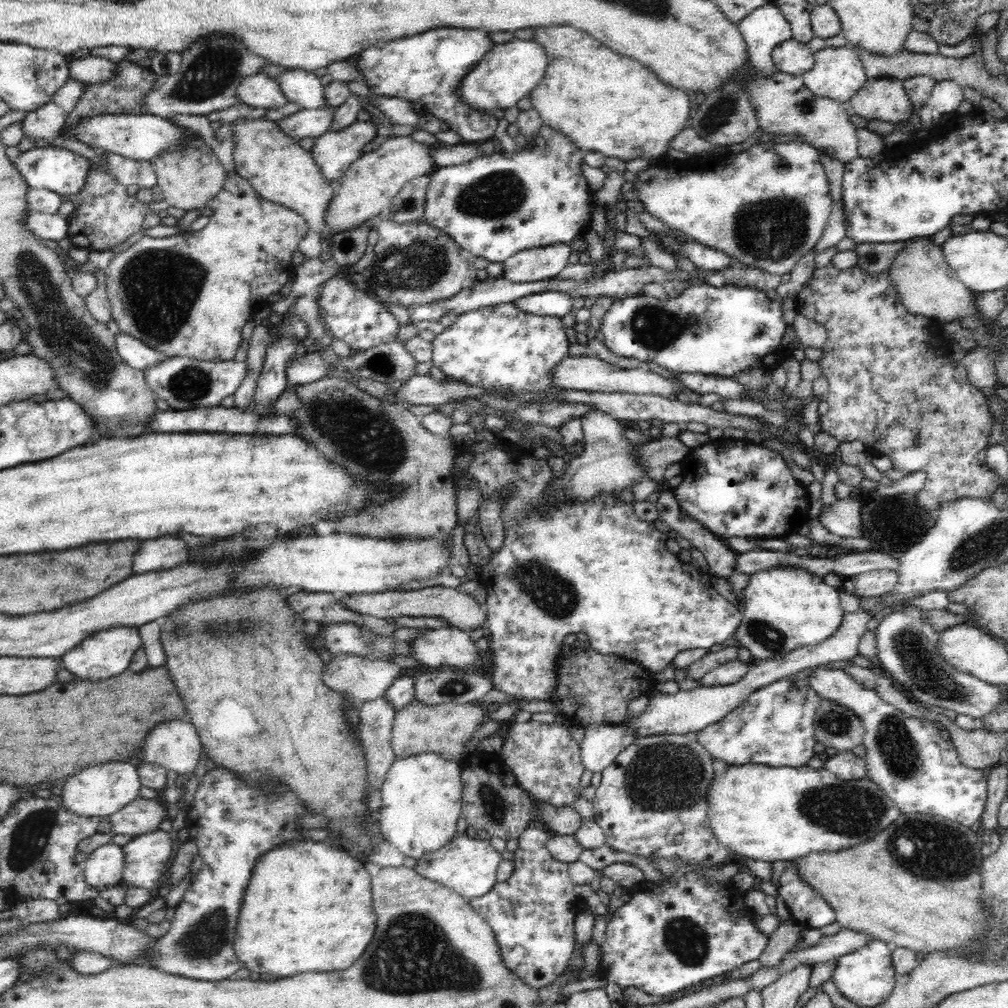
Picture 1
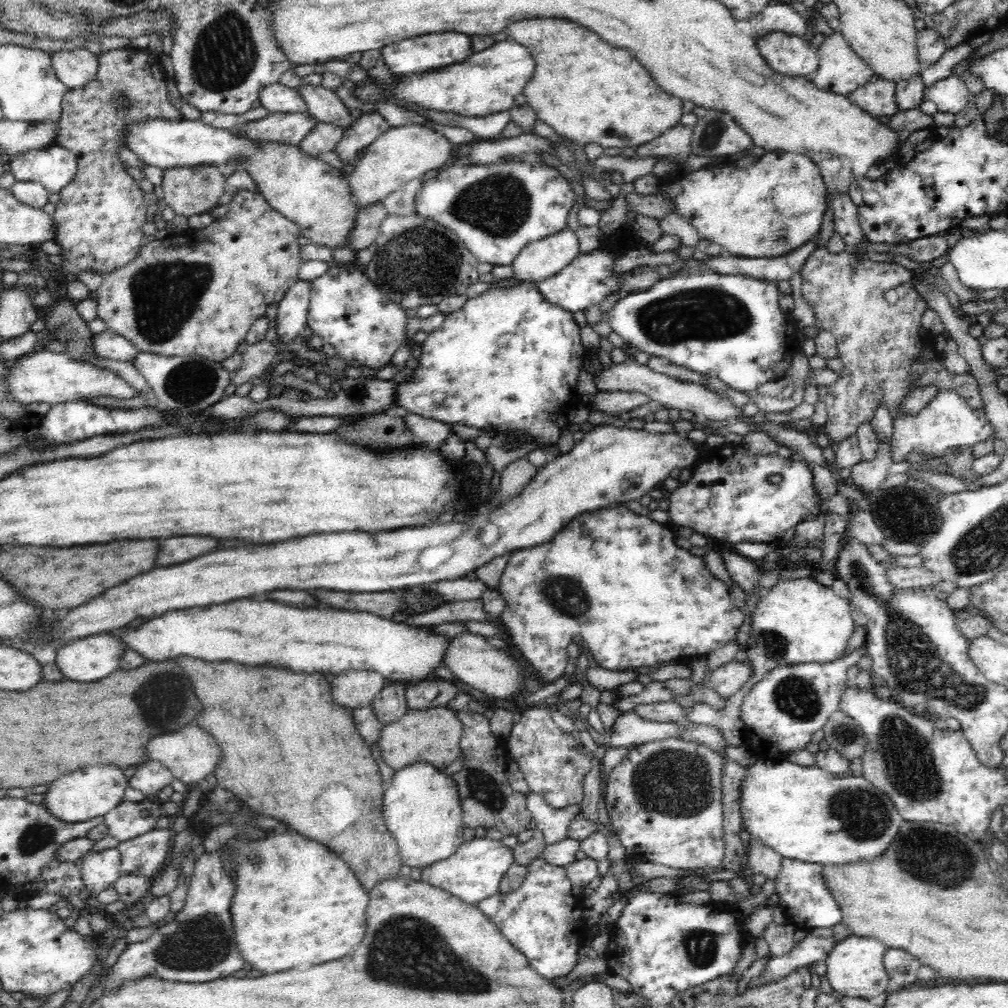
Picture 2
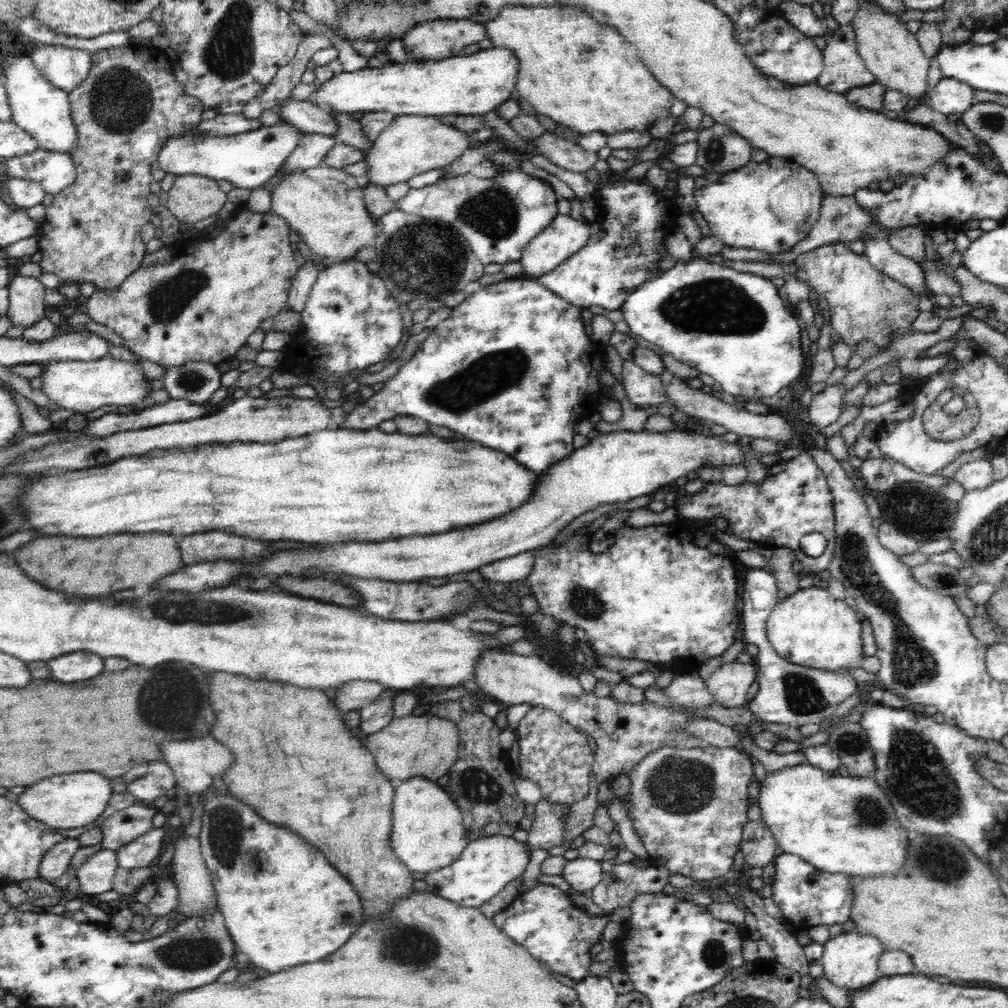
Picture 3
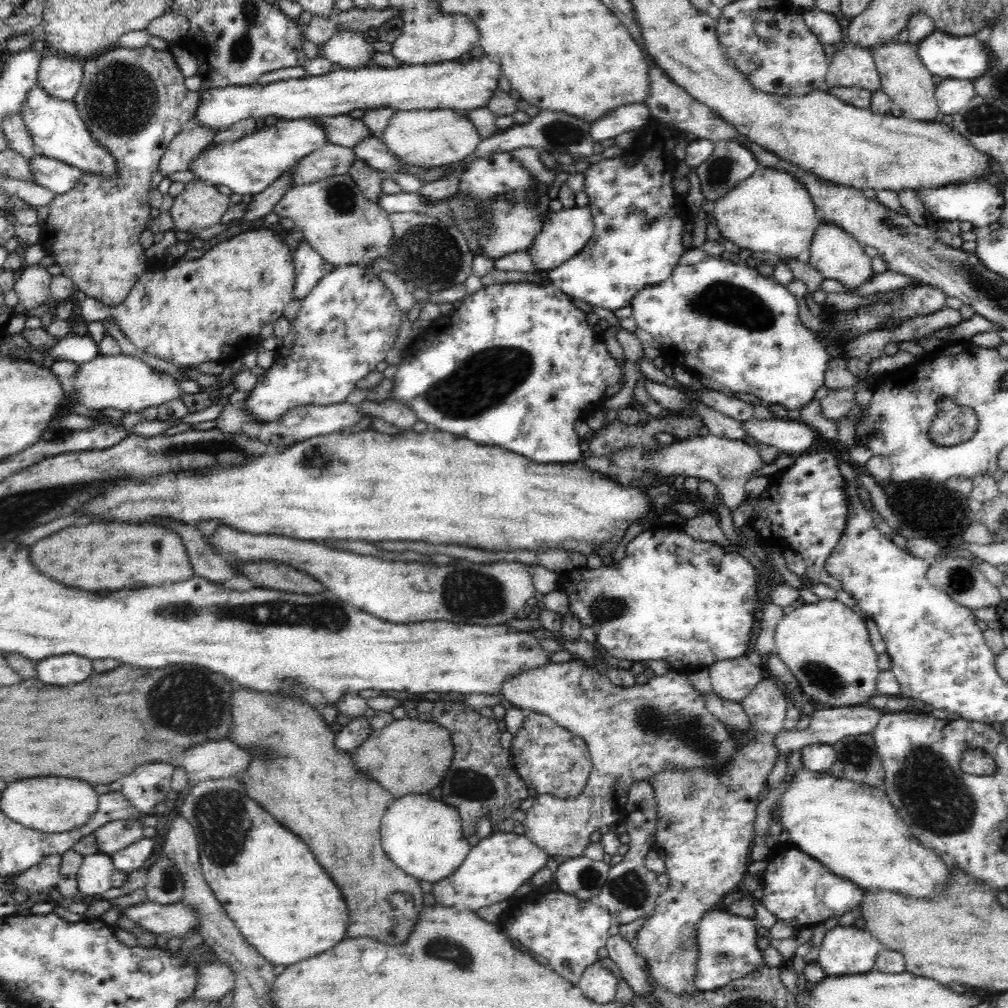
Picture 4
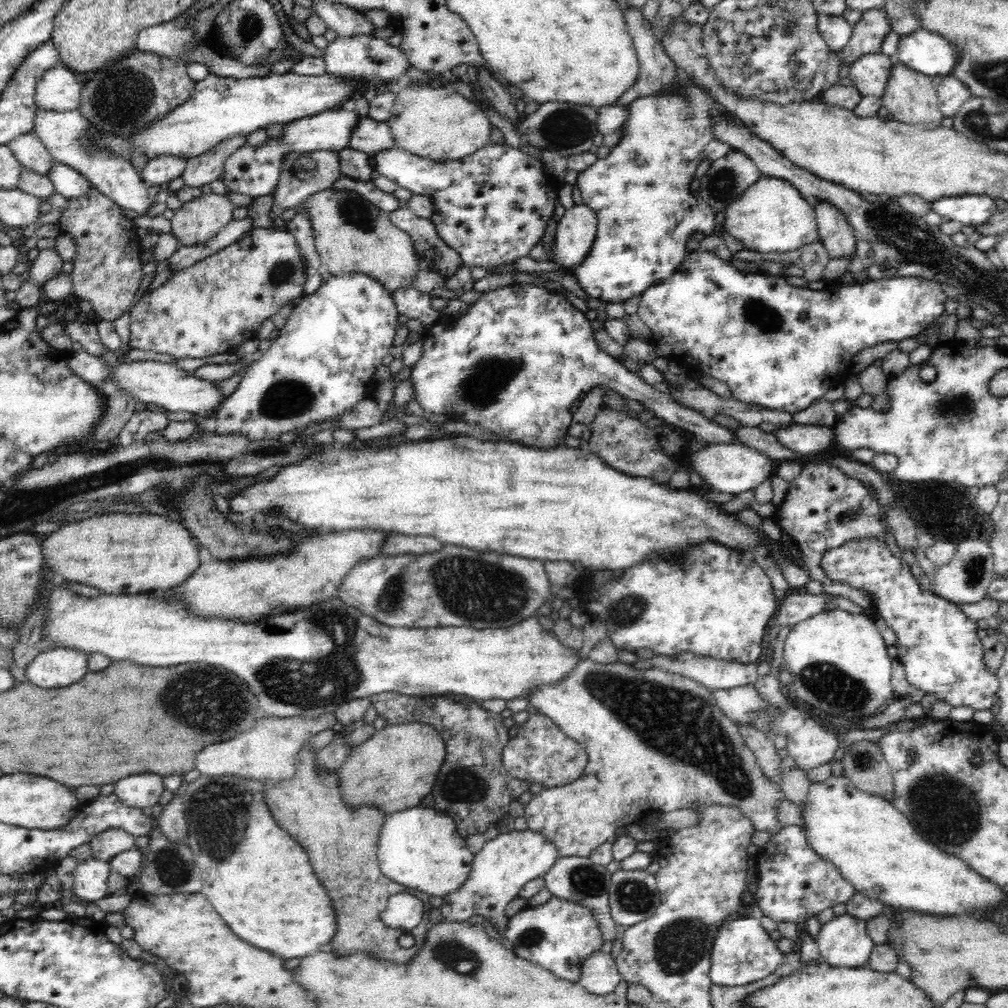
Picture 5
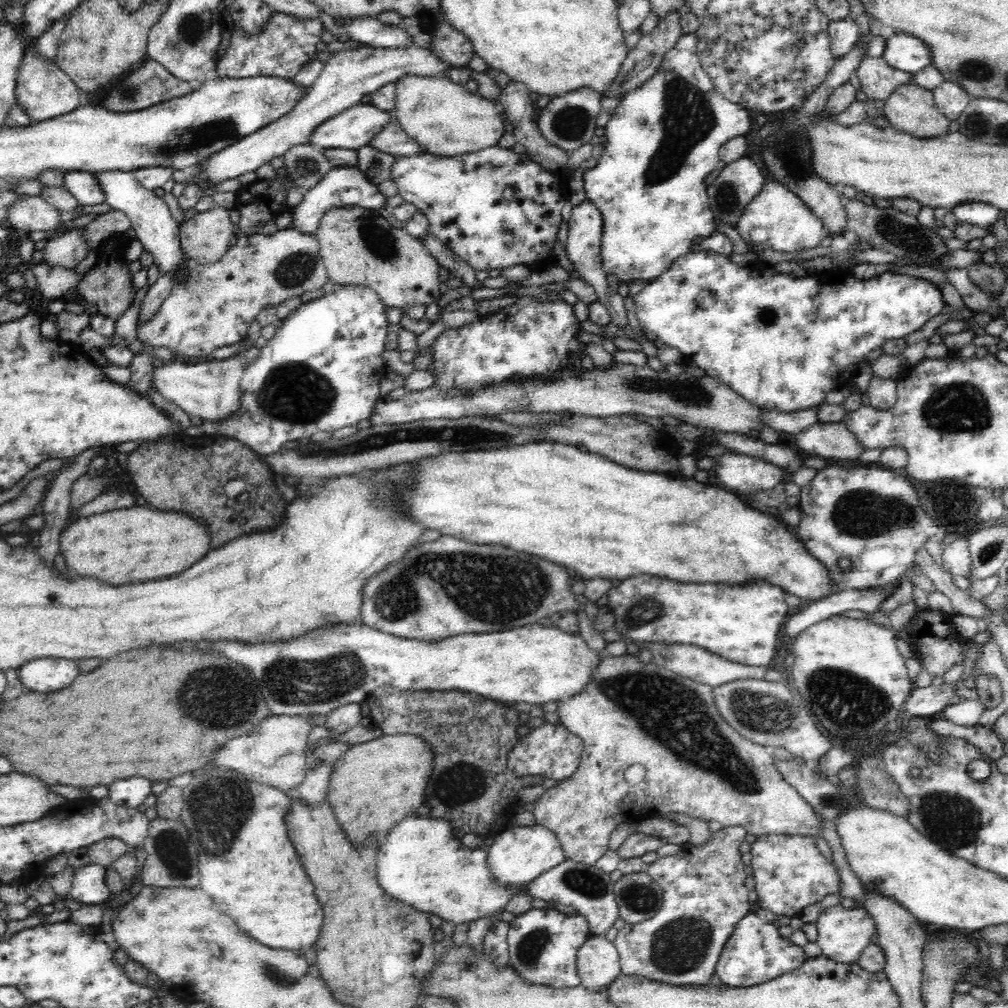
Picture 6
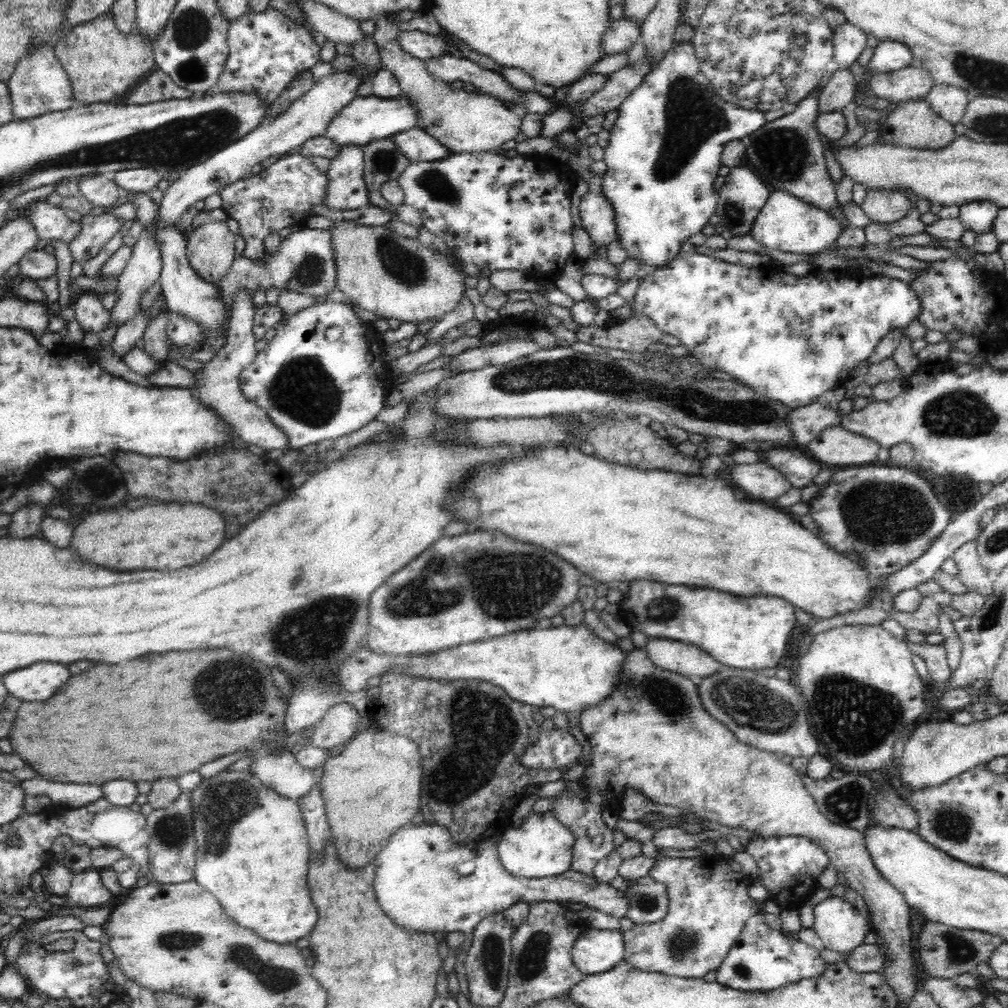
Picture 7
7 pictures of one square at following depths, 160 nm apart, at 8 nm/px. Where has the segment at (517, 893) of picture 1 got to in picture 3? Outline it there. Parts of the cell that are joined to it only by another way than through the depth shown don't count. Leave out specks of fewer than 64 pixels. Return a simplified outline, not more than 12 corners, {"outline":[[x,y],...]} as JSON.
{"outline":[[540,883],[494,924],[547,969],[579,983],[609,914]]}

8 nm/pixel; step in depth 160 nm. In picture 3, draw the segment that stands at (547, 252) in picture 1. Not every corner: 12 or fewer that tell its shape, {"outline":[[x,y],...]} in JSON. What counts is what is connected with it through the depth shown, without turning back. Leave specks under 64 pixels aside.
{"outline":[[558,213],[520,258],[527,278],[586,246],[590,222]]}

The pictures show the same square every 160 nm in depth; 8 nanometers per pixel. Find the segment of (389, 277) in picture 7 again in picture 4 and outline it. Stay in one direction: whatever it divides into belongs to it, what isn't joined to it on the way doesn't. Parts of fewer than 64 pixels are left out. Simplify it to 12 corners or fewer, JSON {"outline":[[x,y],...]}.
{"outline":[[348,173],[294,184],[292,218],[332,266],[390,252],[388,213]]}

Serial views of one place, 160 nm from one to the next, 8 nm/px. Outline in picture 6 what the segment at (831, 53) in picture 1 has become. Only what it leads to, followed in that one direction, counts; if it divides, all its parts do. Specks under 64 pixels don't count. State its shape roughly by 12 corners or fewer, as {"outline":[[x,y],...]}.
{"outline":[[882,56],[864,57],[857,73],[863,96],[886,100],[914,80]]}

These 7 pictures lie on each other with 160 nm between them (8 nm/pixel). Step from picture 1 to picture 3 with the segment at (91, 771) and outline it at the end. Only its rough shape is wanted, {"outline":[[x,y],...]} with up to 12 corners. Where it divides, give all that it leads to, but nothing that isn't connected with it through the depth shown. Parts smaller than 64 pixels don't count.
{"outline":[[96,772],[60,774],[24,790],[36,821],[91,825],[114,794]]}

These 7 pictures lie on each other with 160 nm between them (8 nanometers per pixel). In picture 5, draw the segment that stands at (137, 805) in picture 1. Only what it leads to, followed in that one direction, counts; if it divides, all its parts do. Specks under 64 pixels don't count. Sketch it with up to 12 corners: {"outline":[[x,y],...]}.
{"outline":[[109,829],[92,838],[91,856],[109,862],[135,845],[134,836]]}

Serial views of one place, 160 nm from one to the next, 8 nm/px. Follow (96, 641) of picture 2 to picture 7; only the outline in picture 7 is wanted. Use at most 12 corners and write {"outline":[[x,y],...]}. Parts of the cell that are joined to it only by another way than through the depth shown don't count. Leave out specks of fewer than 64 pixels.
{"outline":[[39,662],[2,677],[22,702],[46,702],[70,678]]}

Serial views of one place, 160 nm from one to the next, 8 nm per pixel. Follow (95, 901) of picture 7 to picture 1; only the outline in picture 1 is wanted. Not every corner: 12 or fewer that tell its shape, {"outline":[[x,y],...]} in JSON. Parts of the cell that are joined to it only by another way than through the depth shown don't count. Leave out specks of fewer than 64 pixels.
{"outline":[[122,846],[95,848],[84,865],[96,891],[123,883]]}

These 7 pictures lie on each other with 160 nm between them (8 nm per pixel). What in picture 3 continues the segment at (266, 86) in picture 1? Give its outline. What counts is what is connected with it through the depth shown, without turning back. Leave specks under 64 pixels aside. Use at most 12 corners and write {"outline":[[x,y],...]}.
{"outline":[[310,99],[279,101],[281,120],[302,133],[334,137],[336,119]]}

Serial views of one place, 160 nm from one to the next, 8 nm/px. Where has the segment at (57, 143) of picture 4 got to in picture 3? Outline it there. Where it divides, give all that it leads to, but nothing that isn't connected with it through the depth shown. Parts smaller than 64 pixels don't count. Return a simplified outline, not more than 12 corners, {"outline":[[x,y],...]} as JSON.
{"outline":[[6,56],[3,87],[13,122],[37,148],[70,154],[68,93],[34,66]]}

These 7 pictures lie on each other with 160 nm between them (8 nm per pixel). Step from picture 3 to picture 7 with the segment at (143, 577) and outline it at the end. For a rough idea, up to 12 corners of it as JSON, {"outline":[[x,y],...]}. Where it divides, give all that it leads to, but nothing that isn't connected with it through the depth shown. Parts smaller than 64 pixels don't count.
{"outline":[[184,502],[86,516],[70,548],[110,570],[178,570],[225,541]]}

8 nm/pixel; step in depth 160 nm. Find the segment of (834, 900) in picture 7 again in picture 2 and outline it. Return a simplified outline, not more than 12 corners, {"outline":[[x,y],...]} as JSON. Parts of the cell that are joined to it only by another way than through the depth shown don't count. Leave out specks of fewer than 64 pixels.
{"outline":[[849,935],[824,960],[840,995],[881,1000],[882,941]]}

